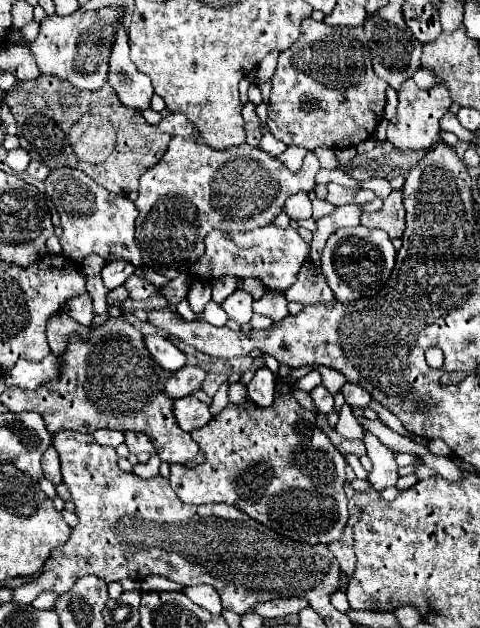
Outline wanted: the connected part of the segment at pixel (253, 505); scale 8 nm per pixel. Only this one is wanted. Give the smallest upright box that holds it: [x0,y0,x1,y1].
[171,383,349,545]

